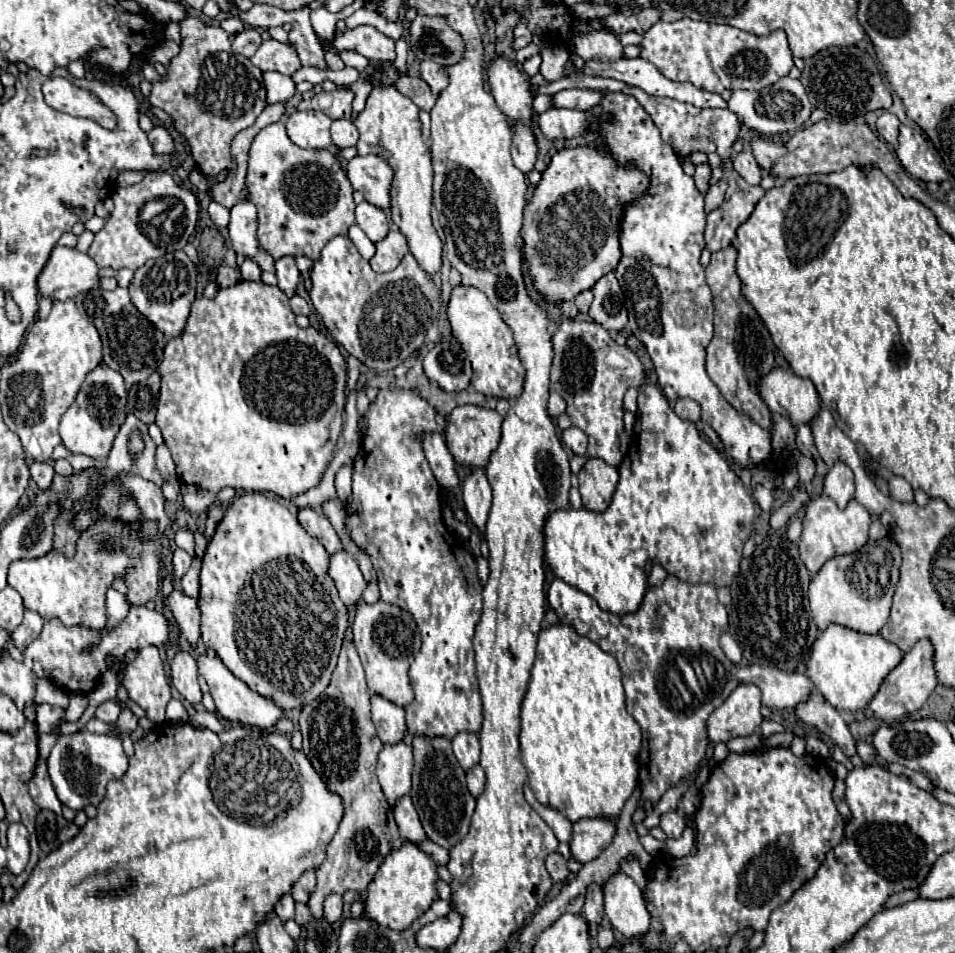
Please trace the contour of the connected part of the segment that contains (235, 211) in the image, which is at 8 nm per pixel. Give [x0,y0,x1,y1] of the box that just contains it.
[230,199,274,271]

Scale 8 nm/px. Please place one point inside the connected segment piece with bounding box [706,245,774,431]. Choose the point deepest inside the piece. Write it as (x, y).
(741, 350)

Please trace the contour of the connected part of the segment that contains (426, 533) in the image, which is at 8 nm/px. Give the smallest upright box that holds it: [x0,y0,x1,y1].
[346,389,482,739]

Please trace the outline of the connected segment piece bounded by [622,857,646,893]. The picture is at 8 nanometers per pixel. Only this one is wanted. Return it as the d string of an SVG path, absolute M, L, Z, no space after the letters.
M630 857L630 861L626 861L626 865L622 865L622 871L626 873L626 875L630 875L636 883L638 883L638 887L646 893L646 875L642 873L642 869L640 869L640 865Z

